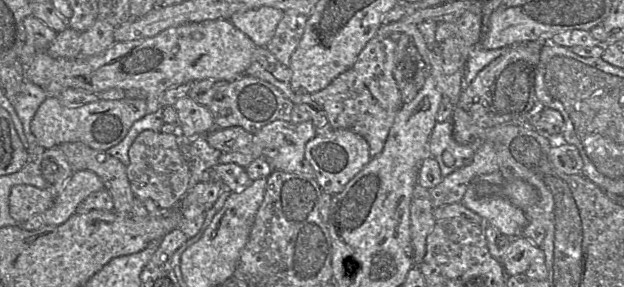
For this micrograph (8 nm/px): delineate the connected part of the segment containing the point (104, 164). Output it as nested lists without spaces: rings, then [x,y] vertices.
[[[69,142],[58,148],[65,156],[71,170],[91,171],[102,181],[104,189],[113,199],[113,212],[130,216],[133,193],[127,177],[127,167],[106,151],[92,149],[79,142]]]

